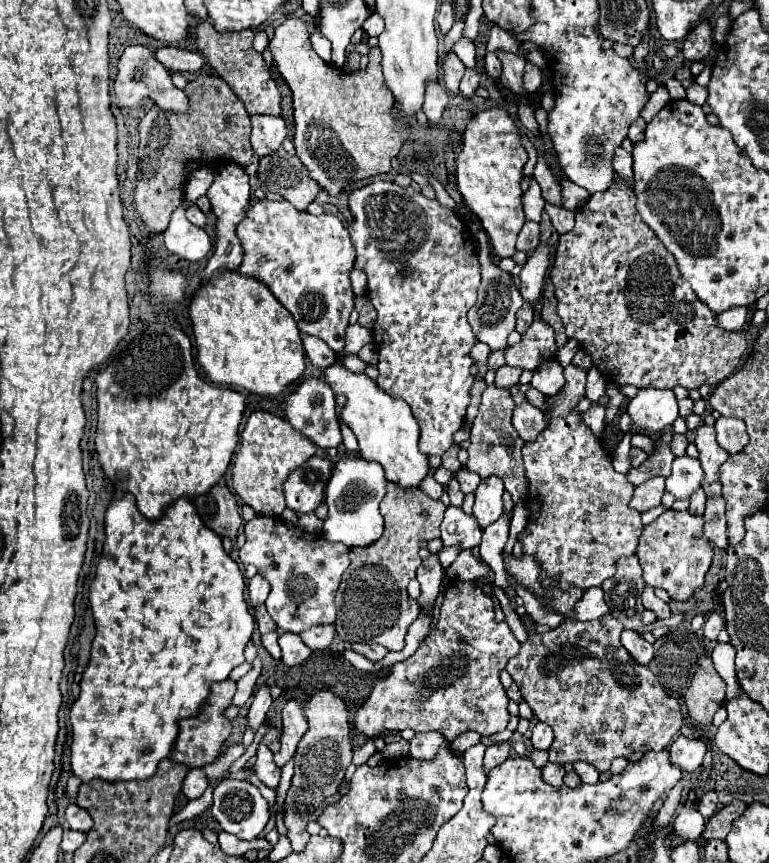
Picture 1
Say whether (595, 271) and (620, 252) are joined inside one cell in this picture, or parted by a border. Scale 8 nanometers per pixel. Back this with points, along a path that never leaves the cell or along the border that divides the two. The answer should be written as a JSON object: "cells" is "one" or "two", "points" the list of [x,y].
{"cells":"one","points":[[608,261]]}

